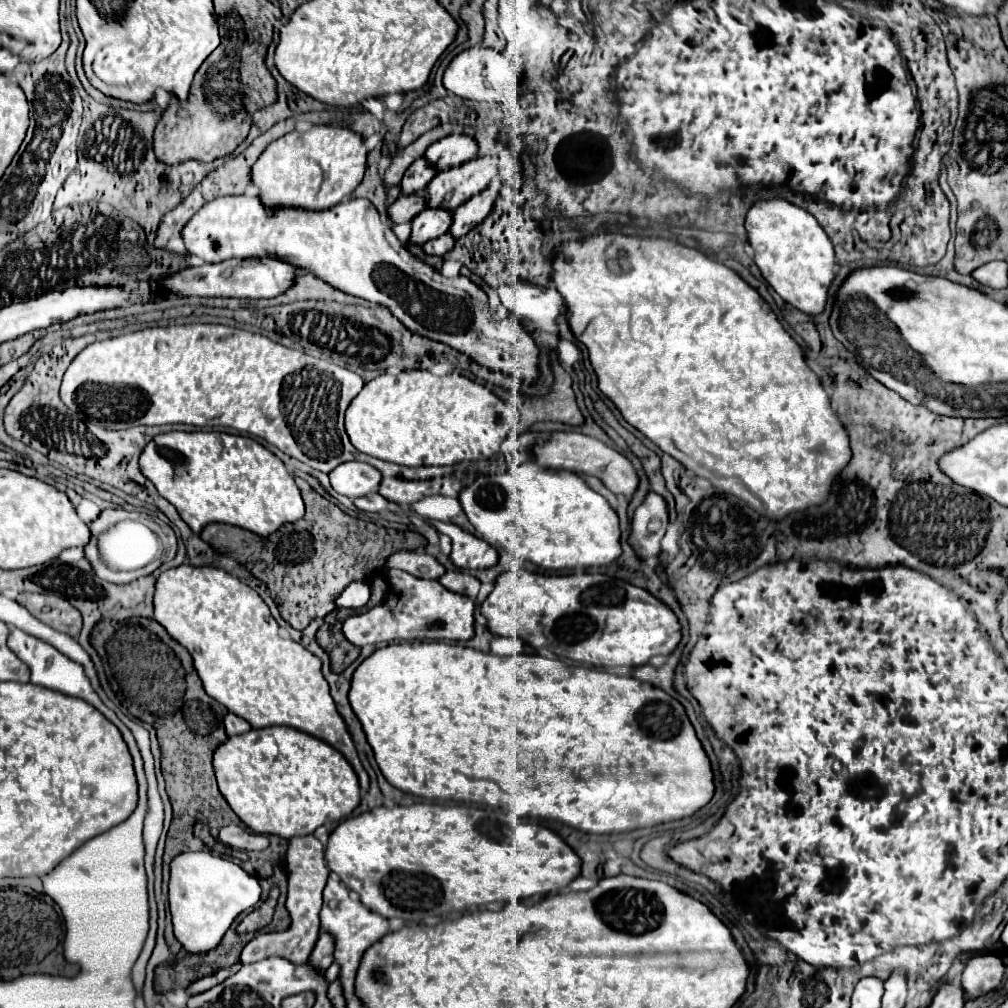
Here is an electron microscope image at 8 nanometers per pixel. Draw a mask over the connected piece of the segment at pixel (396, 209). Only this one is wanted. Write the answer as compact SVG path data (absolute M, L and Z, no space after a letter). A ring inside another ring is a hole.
M412 194L412 196L398 196L396 202L390 206L388 210L388 218L392 224L402 224L402 222L410 222L416 214L420 214L424 210L424 198L422 194Z

